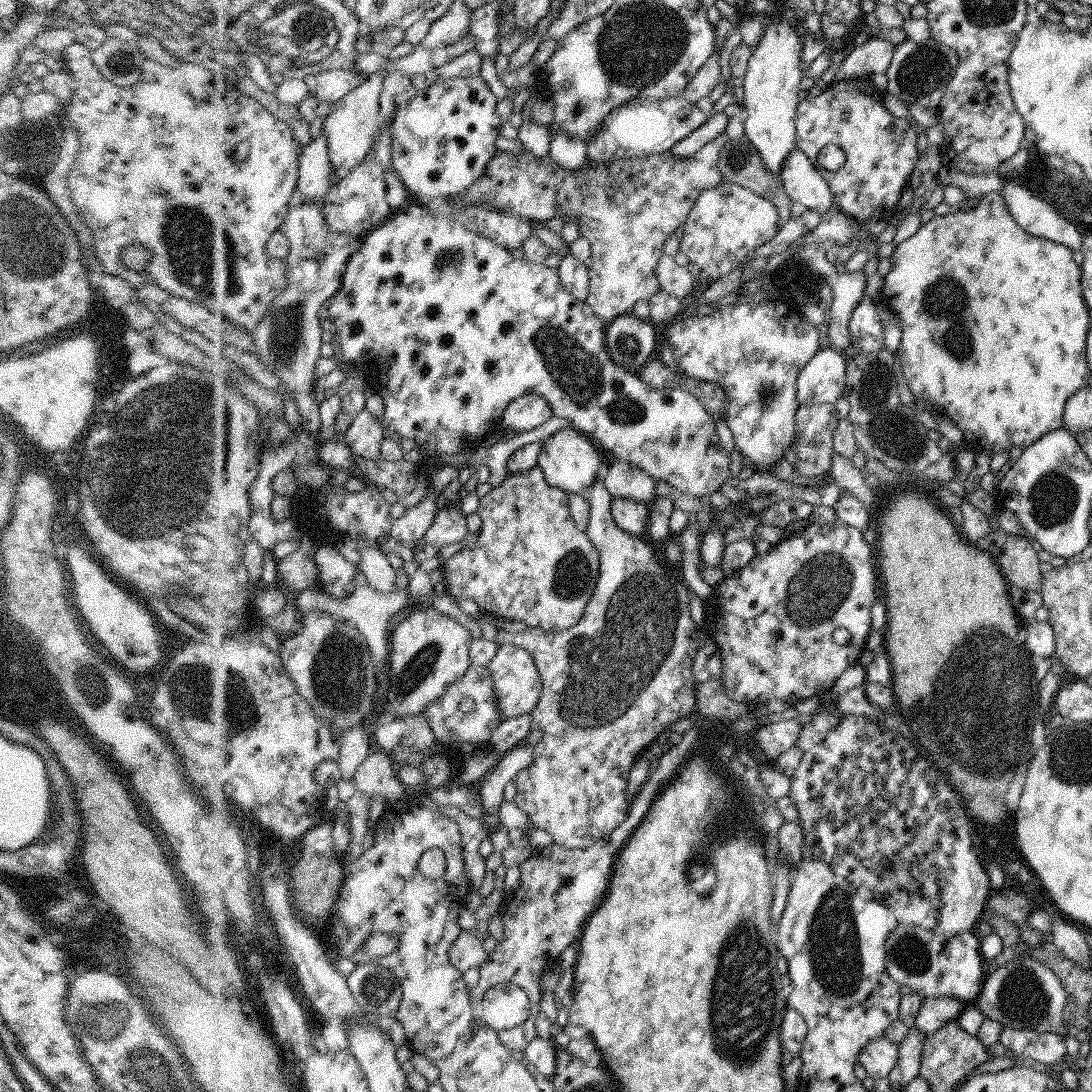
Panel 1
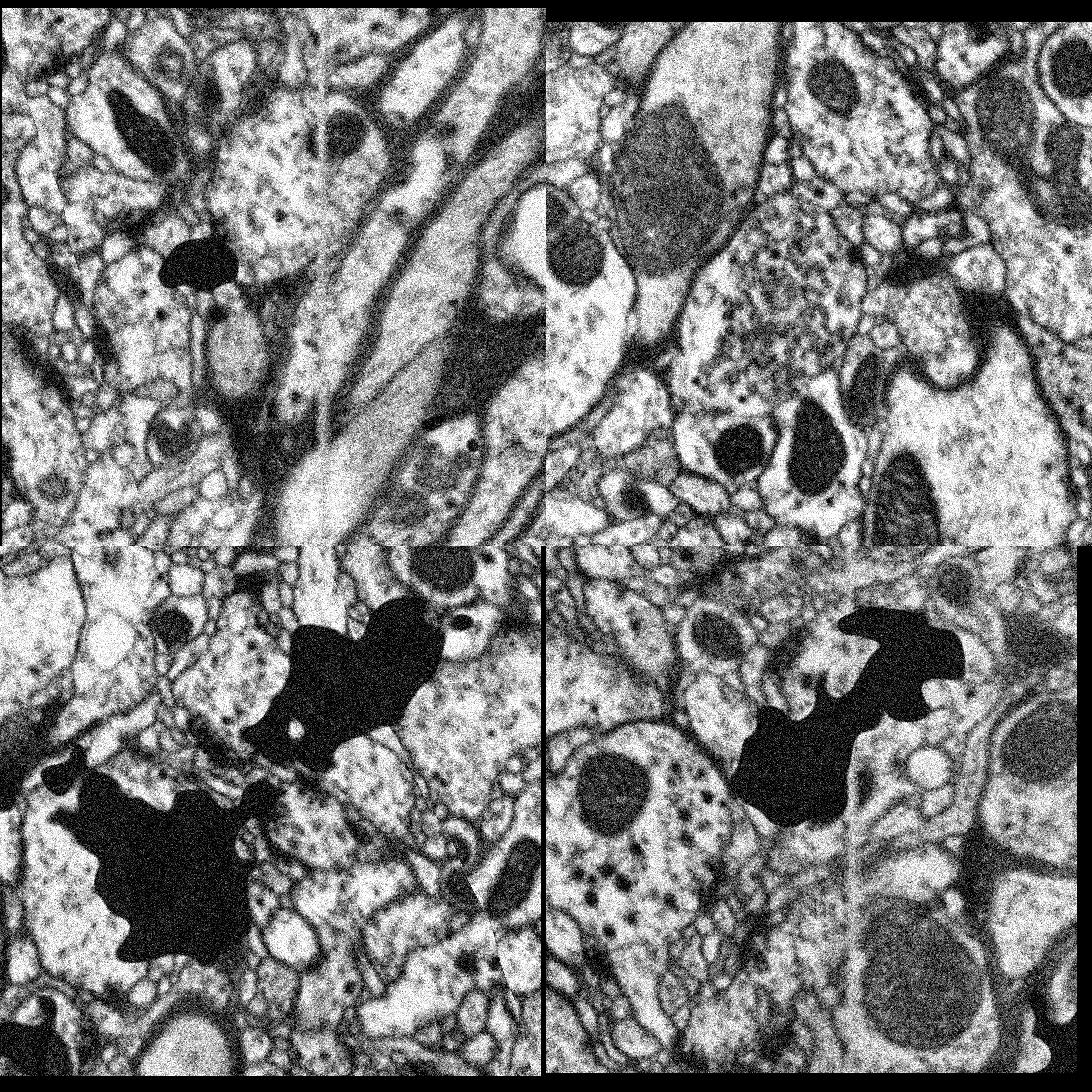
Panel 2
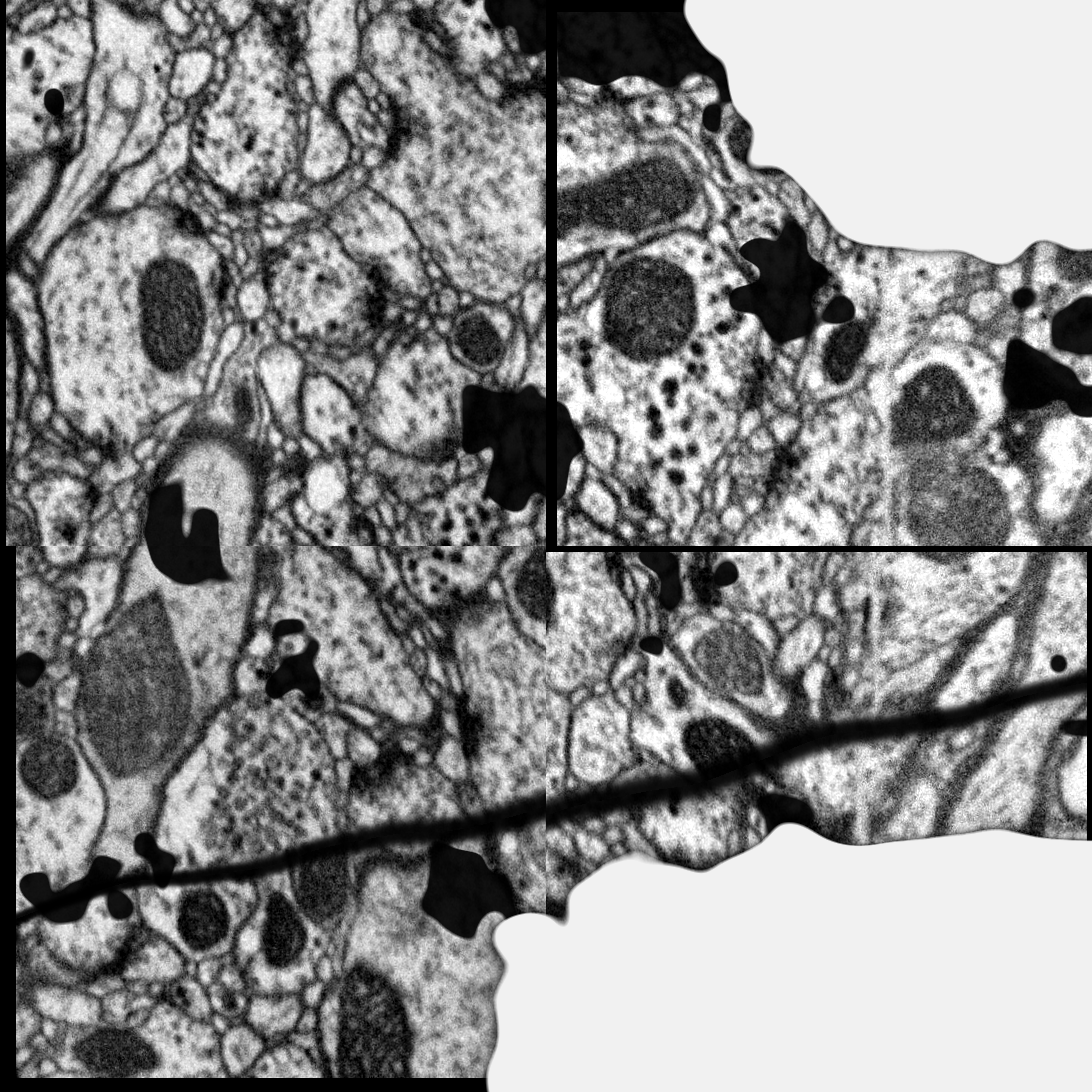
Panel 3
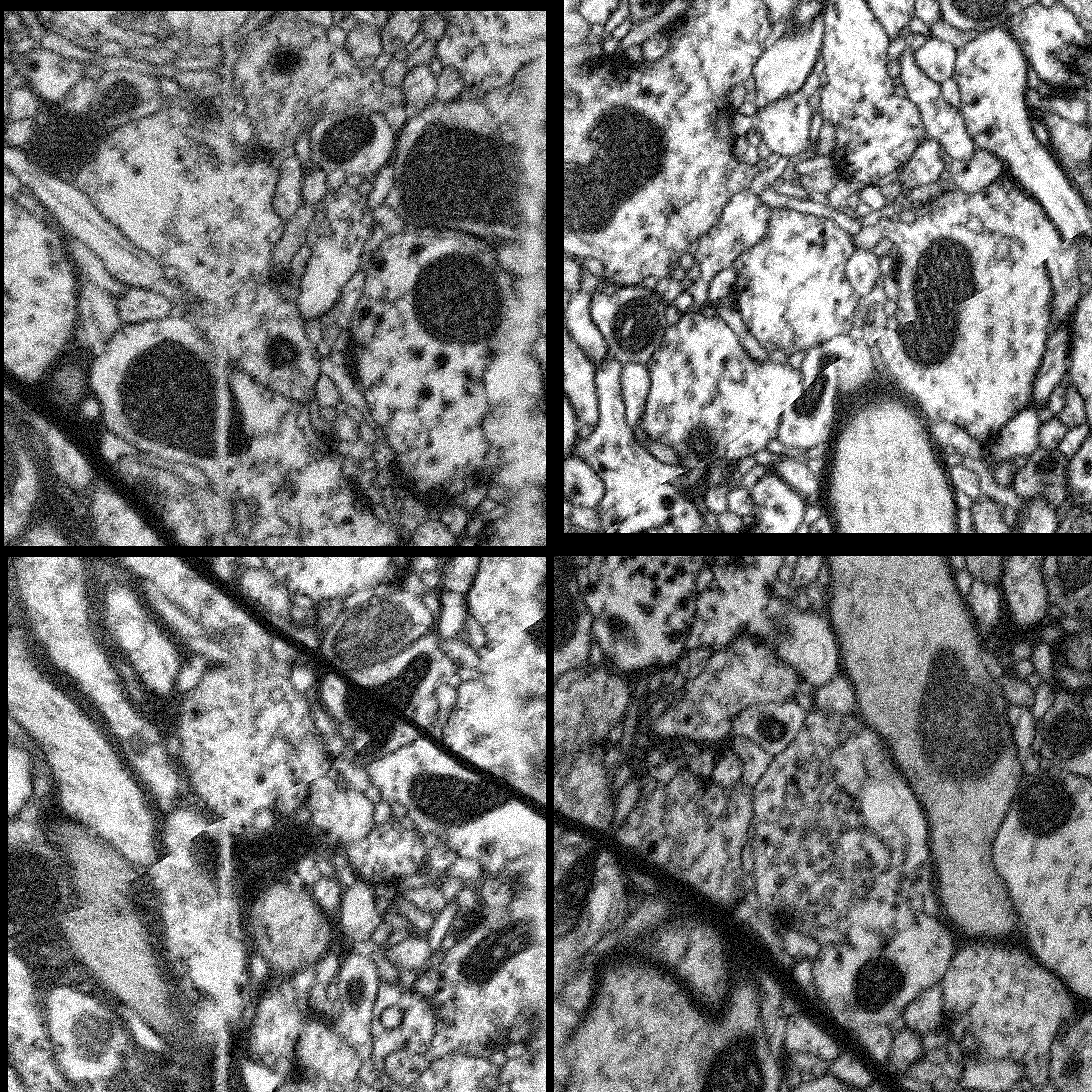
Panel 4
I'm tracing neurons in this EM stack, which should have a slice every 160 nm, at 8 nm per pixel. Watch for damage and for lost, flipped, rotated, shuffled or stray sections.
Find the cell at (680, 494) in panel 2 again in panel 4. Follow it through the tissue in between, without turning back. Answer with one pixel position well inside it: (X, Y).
(924, 1013)

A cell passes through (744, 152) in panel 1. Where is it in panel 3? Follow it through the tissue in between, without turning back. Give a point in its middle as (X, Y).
(329, 195)

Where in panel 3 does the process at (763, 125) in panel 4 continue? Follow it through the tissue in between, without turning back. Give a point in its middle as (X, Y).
(329, 151)

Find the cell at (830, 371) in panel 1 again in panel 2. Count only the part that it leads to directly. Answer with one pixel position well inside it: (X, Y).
(291, 938)

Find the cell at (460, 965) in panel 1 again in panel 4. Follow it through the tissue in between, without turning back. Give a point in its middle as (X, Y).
(411, 954)

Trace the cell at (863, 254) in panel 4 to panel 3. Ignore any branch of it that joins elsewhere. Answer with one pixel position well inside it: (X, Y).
(254, 301)

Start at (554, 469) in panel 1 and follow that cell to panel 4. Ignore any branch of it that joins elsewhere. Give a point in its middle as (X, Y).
(533, 448)

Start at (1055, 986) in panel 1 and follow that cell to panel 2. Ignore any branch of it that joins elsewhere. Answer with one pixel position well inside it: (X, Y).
(629, 499)

